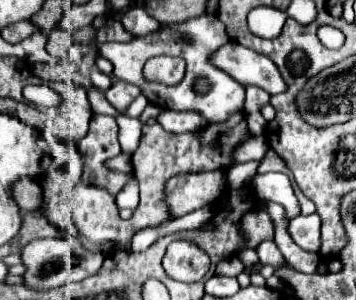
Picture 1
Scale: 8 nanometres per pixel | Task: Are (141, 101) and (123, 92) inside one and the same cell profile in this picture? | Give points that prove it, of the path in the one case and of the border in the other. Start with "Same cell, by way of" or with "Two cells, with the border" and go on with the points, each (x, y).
Two cells, with the border (123, 113), (128, 108), (128, 105), (130, 105), (130, 103), (132, 103), (132, 101), (134, 101), (134, 99), (139, 94), (141, 94)

